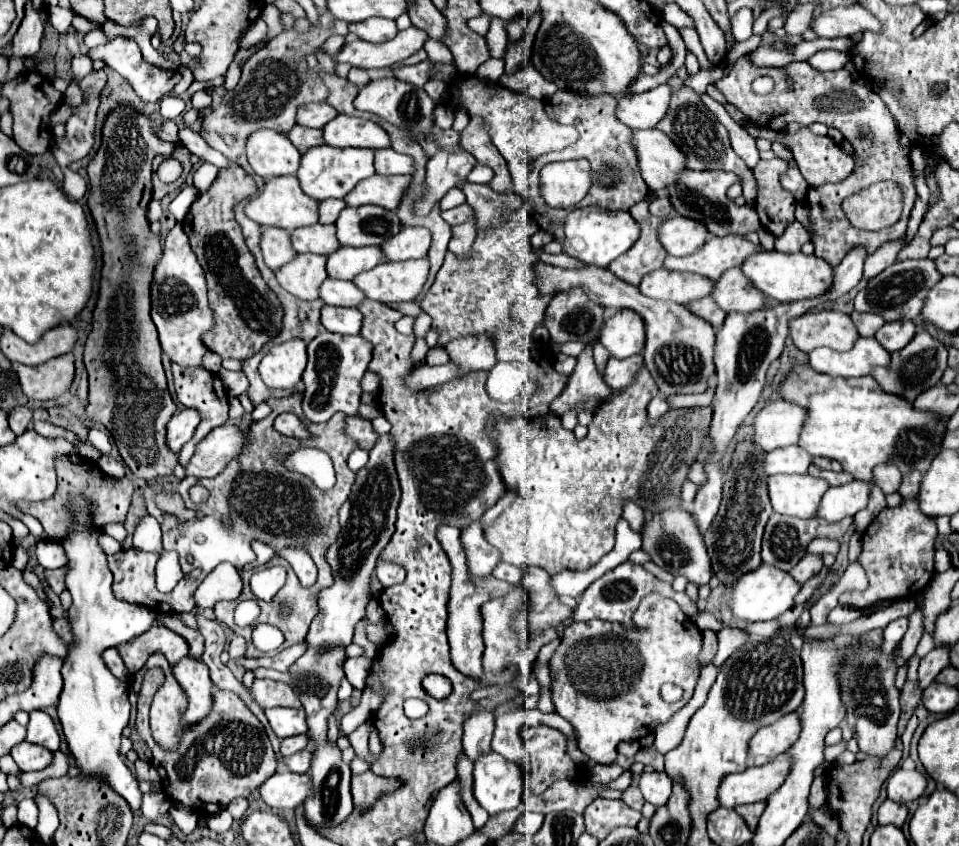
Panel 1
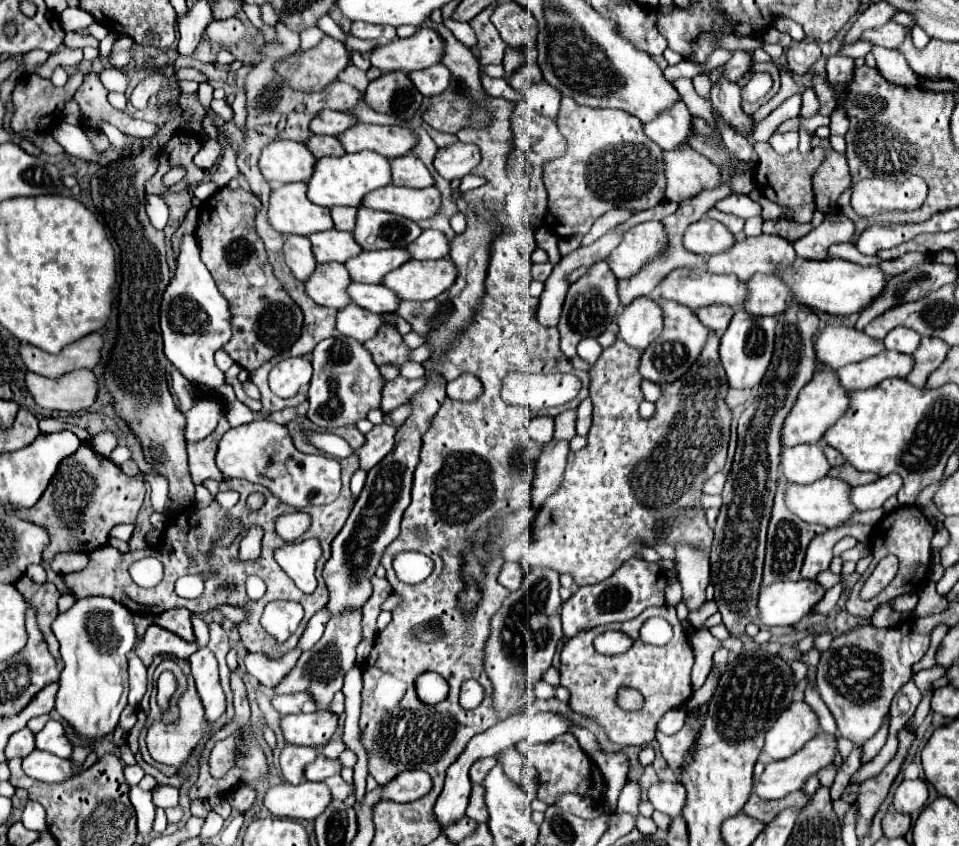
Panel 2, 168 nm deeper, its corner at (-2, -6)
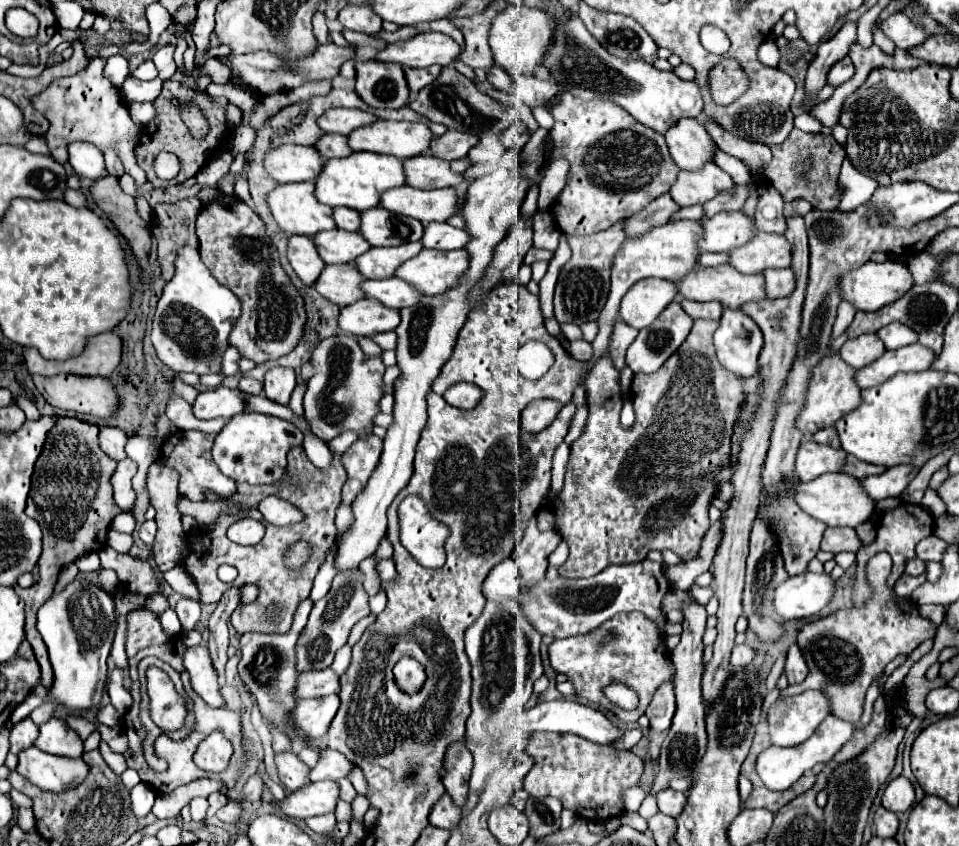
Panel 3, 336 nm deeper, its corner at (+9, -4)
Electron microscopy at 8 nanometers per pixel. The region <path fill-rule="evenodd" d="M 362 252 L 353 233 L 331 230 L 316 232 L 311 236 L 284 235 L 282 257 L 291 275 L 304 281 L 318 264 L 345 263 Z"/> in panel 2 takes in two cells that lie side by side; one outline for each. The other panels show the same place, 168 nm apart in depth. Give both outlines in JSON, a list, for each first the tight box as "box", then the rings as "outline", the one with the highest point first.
[{"box":[308,227,362,264],"outline":[[[334,227],[331,230],[311,234],[308,238],[311,242],[313,256],[318,264],[345,263],[362,252],[359,244],[356,244],[352,232],[339,231]]]},{"box":[281,235,318,280],"outline":[[[284,235],[281,253],[285,265],[288,266],[291,275],[296,280],[306,280],[318,265],[308,237]]]}]

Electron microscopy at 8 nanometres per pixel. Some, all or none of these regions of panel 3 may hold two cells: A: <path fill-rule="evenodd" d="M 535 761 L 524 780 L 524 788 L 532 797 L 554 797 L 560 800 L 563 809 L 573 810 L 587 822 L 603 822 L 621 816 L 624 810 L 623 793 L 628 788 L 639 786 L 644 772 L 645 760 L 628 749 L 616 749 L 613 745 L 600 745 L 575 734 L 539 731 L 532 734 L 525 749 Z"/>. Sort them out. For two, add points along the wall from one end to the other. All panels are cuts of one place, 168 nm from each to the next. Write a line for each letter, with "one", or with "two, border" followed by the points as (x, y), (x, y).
A: one

